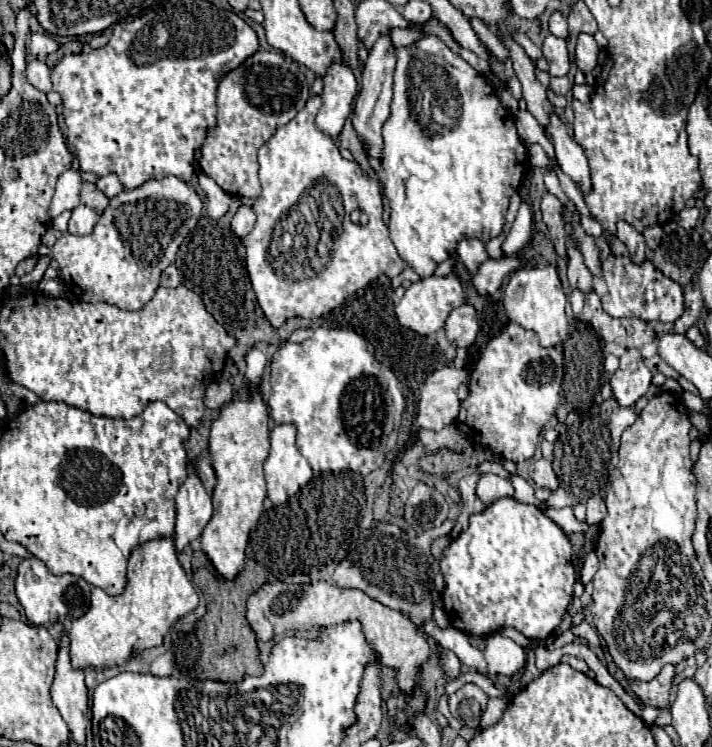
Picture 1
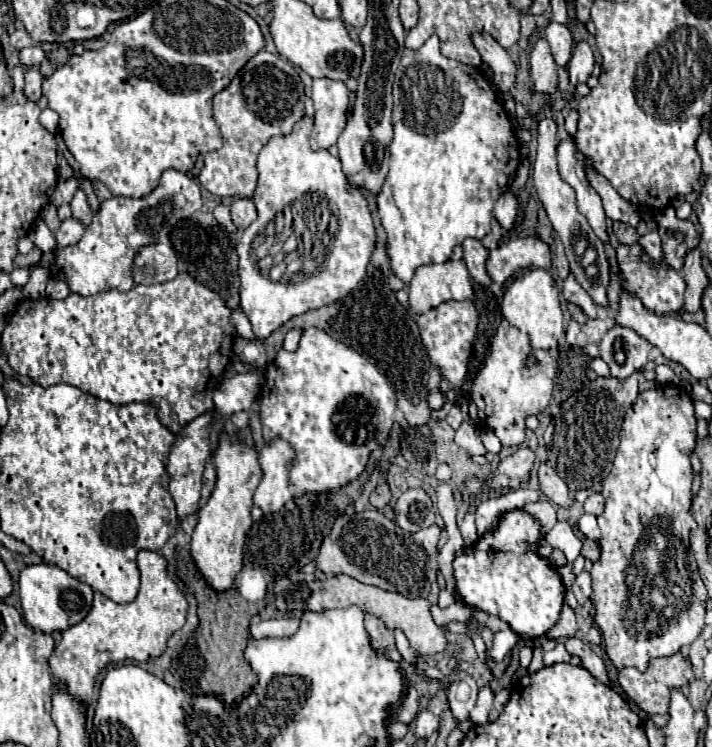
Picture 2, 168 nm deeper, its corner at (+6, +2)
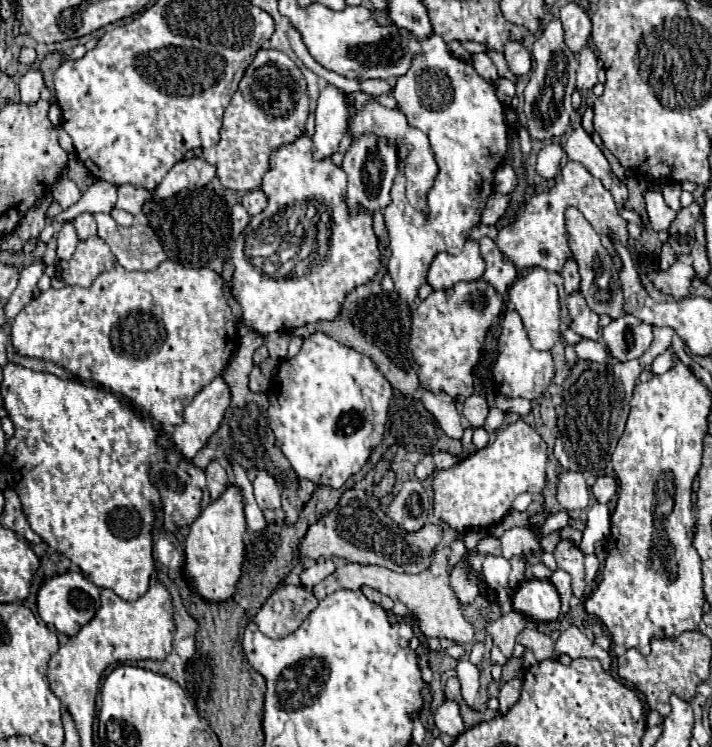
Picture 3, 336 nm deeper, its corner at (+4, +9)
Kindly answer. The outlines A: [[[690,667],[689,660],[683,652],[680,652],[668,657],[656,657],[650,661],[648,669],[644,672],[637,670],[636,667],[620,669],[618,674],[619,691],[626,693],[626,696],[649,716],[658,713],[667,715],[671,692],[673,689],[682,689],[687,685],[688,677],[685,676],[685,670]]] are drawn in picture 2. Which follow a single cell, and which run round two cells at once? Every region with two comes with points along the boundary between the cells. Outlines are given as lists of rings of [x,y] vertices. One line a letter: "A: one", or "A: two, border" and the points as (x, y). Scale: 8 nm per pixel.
A: one

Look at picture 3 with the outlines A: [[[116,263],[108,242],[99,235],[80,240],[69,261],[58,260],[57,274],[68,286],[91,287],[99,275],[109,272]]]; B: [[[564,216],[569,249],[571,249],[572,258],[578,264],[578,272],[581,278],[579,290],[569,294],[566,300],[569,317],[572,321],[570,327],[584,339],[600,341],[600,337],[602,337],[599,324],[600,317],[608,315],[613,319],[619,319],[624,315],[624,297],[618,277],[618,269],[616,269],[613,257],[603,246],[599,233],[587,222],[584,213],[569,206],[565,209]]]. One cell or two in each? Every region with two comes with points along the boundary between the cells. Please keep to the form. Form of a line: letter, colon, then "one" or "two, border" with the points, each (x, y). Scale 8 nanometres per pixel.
A: one
B: two, border (579, 289), (588, 305), (600, 316)

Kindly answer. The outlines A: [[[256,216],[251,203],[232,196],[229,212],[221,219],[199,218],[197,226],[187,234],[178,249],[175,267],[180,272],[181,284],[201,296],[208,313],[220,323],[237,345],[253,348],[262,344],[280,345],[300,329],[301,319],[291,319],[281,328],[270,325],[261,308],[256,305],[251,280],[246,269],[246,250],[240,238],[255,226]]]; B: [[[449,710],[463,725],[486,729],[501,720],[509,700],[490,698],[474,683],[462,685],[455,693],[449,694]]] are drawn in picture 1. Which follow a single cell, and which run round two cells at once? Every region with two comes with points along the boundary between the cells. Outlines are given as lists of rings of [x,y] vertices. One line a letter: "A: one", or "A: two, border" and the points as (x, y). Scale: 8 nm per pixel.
A: two, border (244, 202), (234, 213), (229, 223), (229, 228), (239, 238)
B: two, border (490, 698), (481, 715), (481, 726)

